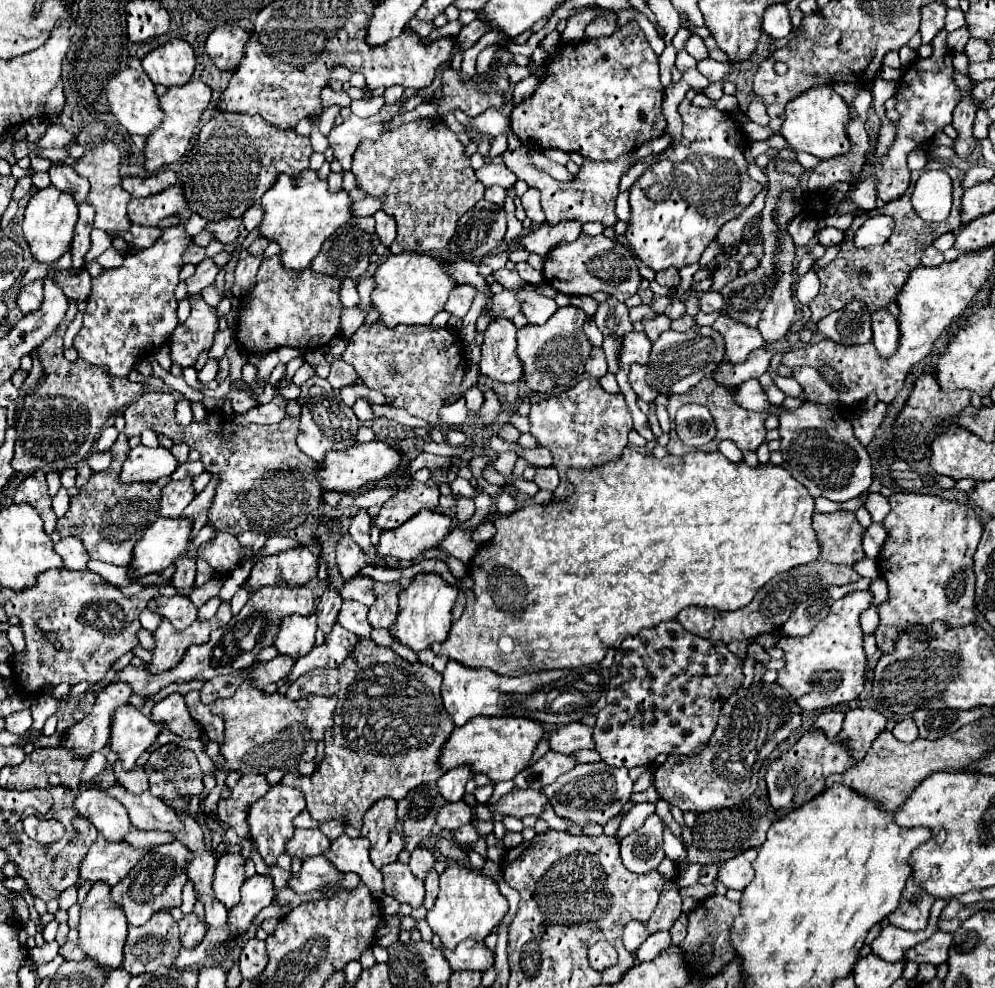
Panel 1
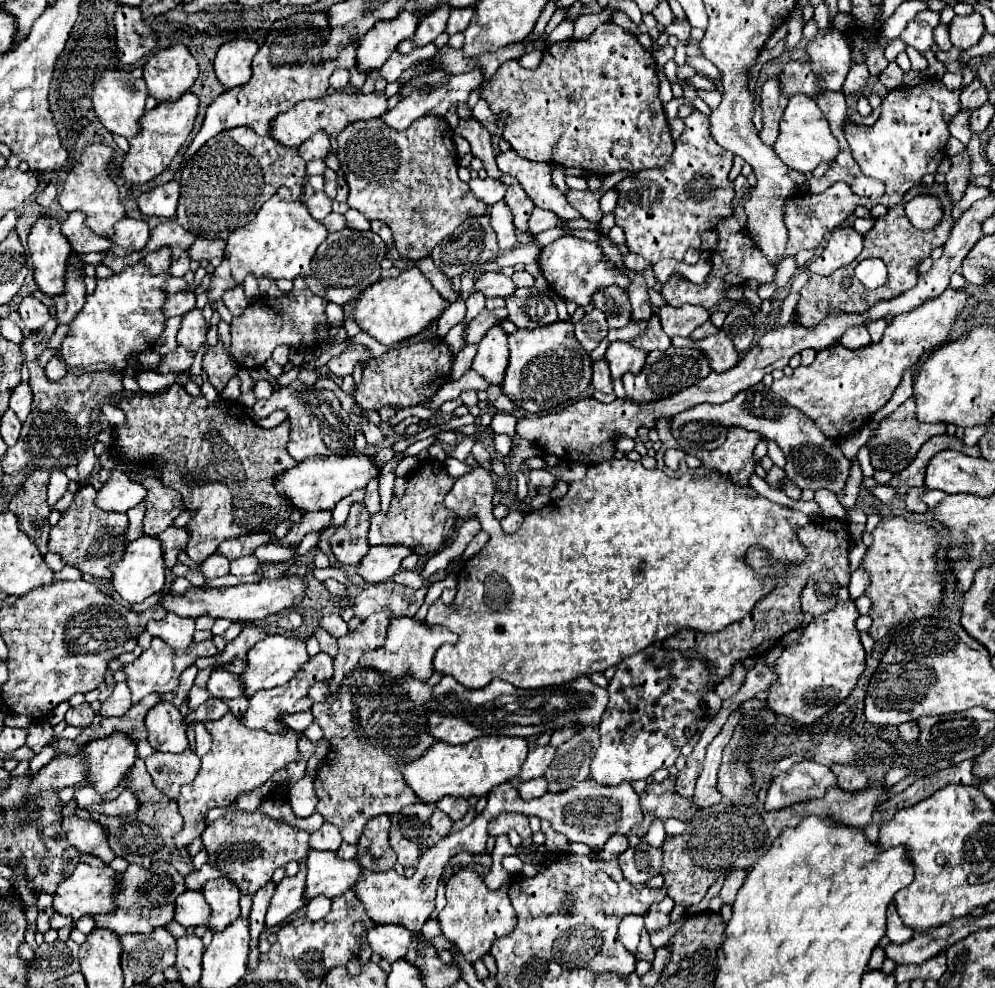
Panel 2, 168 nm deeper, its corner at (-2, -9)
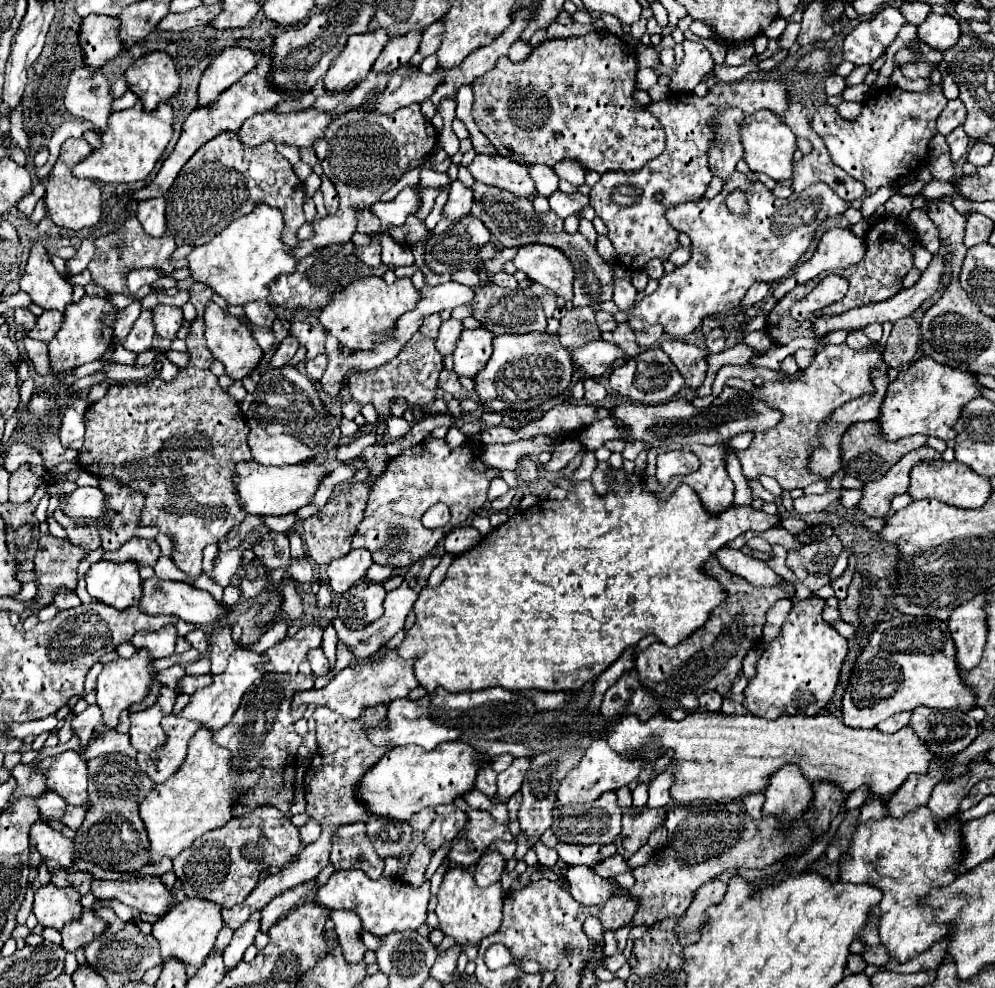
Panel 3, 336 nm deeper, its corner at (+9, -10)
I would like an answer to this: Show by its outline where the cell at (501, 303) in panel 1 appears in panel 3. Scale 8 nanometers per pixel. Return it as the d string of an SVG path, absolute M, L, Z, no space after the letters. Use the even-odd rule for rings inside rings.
M452 318L452 320L446 320L446 322L442 324L440 336L436 338L436 348L438 348L438 352L440 352L442 356L454 352L456 342L458 342L462 330L464 330L462 322L460 322L460 320L454 320L454 318Z

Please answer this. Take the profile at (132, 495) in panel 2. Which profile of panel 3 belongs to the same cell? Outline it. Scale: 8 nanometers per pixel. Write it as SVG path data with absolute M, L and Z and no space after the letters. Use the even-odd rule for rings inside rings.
M98 486L76 488L70 494L64 512L72 518L102 518L108 514L108 498Z

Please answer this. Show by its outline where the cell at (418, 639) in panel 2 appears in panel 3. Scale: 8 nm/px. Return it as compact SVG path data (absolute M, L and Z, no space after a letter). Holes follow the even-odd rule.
M388 648L382 660L374 660L368 664L356 664L352 668L344 668L340 674L336 674L328 686L320 688L320 690L304 690L298 692L292 698L294 708L298 706L298 702L302 704L320 704L320 706L328 706L330 710L346 716L346 718L356 718L360 716L360 708L368 706L368 704L378 704L378 702L392 702L396 698L406 698L408 692L412 688L418 686L418 680L414 676L414 660L404 660L398 656L398 652L394 648Z

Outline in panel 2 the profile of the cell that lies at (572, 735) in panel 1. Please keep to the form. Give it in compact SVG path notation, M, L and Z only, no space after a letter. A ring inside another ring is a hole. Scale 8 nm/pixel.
M551 745L533 747L529 751L529 757L525 759L517 779L519 781L529 781L529 779L535 779L535 777L543 777L543 773L549 767L549 763L553 761L553 757L555 757L555 747L551 747Z

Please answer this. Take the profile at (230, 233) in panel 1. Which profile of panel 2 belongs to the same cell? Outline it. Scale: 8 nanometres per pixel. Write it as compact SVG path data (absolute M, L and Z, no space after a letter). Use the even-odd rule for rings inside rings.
M195 239L189 247L191 261L211 261L213 257L223 257L225 243L219 239Z

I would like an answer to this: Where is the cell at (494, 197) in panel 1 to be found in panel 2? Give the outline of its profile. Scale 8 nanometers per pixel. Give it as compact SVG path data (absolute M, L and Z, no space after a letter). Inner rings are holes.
M503 201L495 203L489 207L489 217L491 217L491 225L499 237L499 249L501 251L507 251L507 249L513 249L515 243L517 243L517 237L515 237L515 227L511 223L511 213L509 209L505 207Z

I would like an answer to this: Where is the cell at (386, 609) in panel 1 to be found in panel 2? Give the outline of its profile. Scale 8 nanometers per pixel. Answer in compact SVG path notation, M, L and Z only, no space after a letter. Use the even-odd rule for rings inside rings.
M395 581L365 585L353 599L351 607L359 621L365 621L371 613L381 609L393 611L393 617L413 617L423 605L427 589L429 587L423 585L421 589L415 591L409 587L397 585Z

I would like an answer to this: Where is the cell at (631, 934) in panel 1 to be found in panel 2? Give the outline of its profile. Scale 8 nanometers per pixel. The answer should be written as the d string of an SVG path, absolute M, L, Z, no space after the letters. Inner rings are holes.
M667 897L657 905L651 905L645 915L645 927L647 931L659 931L669 925L669 911L673 909L673 901Z

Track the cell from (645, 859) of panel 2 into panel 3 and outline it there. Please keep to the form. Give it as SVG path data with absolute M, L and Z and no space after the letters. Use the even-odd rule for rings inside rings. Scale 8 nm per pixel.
M616 854L616 856L612 856L608 860L602 860L600 864L596 864L594 872L598 872L598 876L602 876L602 878L612 878L612 876L616 876L620 872L630 872L630 866L628 866L628 862L626 862L624 856Z

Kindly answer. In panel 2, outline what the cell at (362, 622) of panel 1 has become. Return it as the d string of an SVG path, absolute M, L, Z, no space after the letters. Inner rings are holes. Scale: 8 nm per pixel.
M331 613L331 615L323 615L319 621L317 621L317 627L329 631L333 637L343 637L347 635L347 623L337 615L337 613Z

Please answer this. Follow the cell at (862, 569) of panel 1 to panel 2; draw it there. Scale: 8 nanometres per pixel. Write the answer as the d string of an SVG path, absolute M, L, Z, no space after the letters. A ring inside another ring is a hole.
M863 569L853 571L851 573L851 581L849 581L849 595L851 595L851 599L861 597L865 593L867 585L869 585L869 575Z

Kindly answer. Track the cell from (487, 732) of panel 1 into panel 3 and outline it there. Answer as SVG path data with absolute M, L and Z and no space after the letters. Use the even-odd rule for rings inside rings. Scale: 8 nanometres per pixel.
M448 742L432 752L424 752L416 746L394 748L384 754L368 776L360 780L360 800L364 800L372 814L394 820L410 820L424 808L436 808L440 804L452 804L458 796L474 790L474 780L480 772L480 762L486 756L474 750L466 742Z

